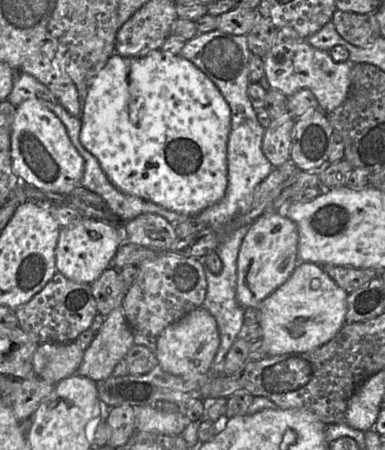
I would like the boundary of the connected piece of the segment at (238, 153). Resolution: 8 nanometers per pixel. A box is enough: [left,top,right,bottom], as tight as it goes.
[179,29,274,228]

